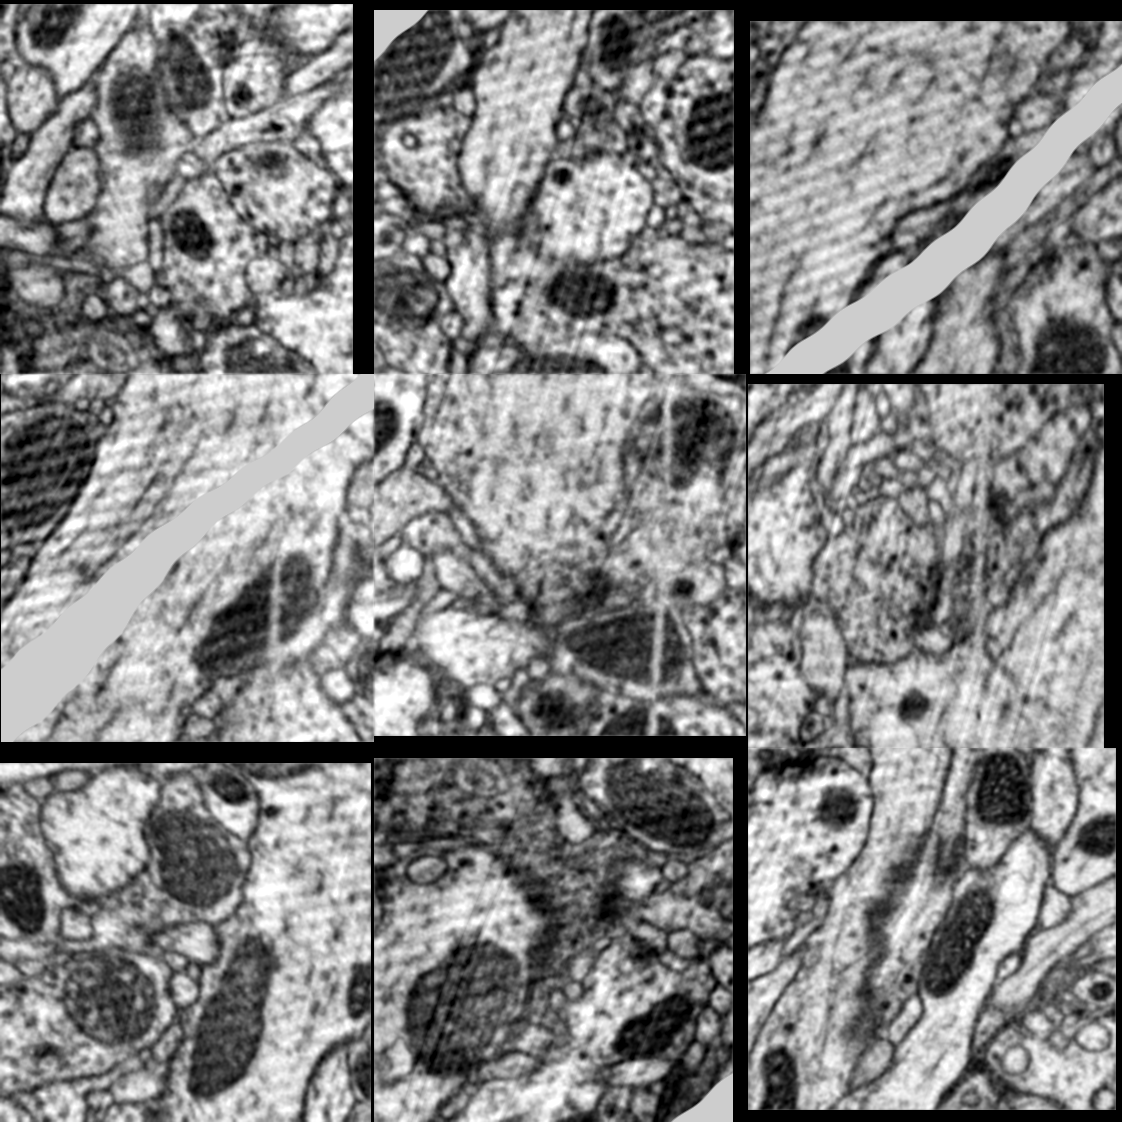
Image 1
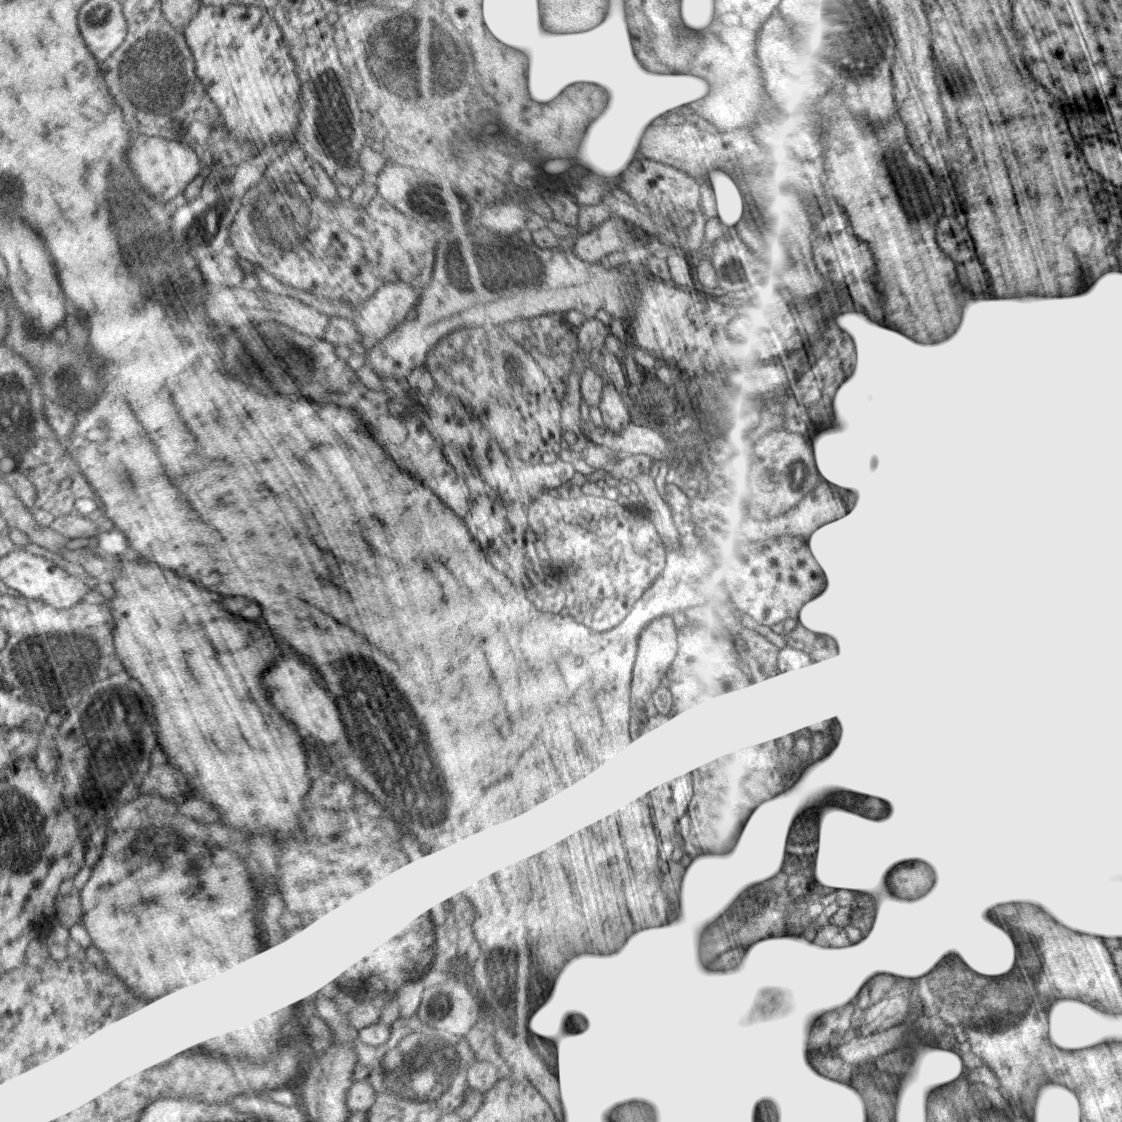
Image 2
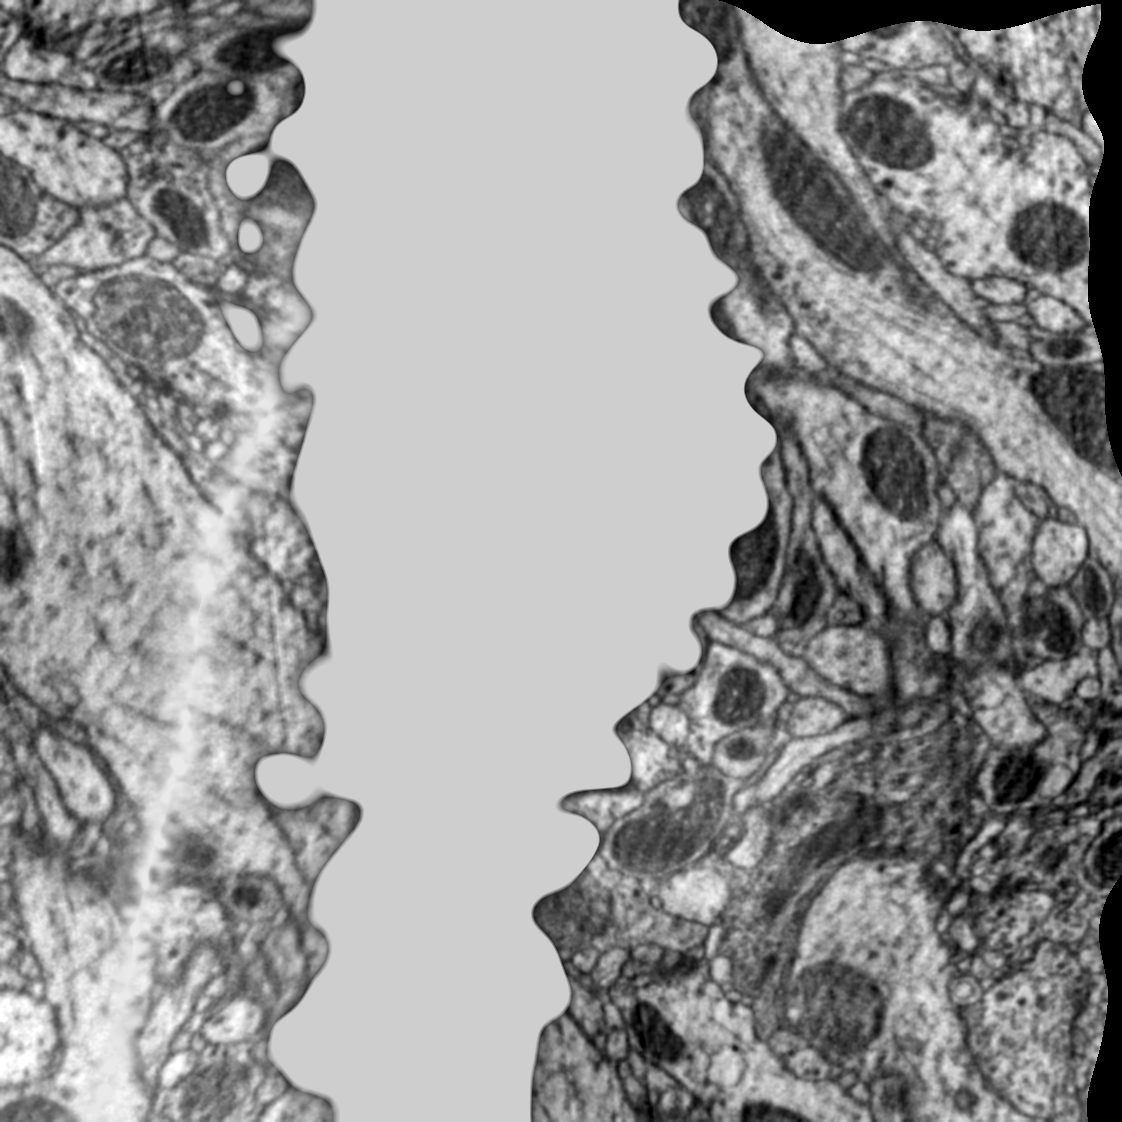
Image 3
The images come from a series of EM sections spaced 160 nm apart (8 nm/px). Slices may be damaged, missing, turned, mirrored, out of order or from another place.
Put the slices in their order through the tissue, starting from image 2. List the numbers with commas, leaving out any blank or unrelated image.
2, 1, 3

